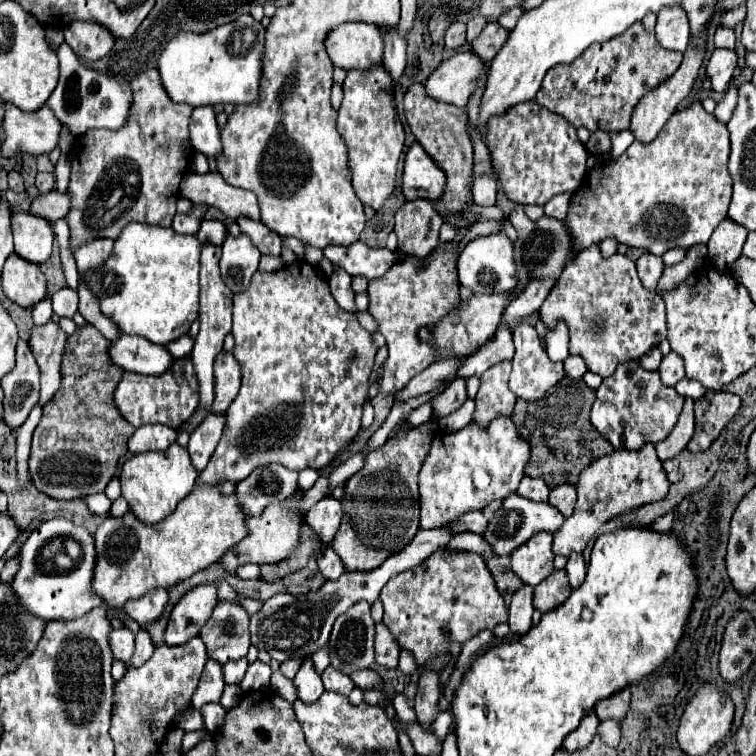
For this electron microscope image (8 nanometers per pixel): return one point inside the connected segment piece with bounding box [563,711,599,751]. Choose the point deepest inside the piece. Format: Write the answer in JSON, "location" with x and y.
{"location":[587,730]}

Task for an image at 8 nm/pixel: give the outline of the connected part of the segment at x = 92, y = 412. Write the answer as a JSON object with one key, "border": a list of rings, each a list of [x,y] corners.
{"border":[[[91,323],[77,327],[75,333],[67,337],[67,353],[63,353],[63,383],[59,387],[59,393],[55,393],[53,399],[45,403],[43,417],[33,433],[29,475],[39,491],[55,499],[77,499],[103,491],[113,479],[119,461],[125,457],[127,439],[135,431],[135,427],[119,415],[113,403],[115,385],[121,381],[123,369],[107,359],[107,345],[107,339]]]}

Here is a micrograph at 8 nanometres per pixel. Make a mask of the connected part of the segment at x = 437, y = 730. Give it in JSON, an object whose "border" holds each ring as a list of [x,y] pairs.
{"border":[[[443,711],[437,719],[435,719],[435,727],[431,727],[433,735],[437,735],[437,739],[441,739],[441,735],[447,735],[453,727],[453,717],[449,711]]]}

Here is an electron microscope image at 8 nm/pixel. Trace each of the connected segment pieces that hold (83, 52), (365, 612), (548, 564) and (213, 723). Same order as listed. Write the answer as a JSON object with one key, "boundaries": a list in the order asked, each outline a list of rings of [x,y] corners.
{"boundaries":[[[[75,21],[65,29],[65,43],[73,49],[73,53],[85,61],[97,61],[105,57],[117,37],[107,33],[103,25],[95,21]]],[[[359,601],[337,617],[329,647],[331,665],[349,675],[357,669],[367,669],[375,661],[373,651],[375,623],[371,619],[371,605]]],[[[541,531],[519,549],[515,549],[515,553],[511,553],[511,569],[515,571],[515,575],[519,575],[523,583],[535,587],[555,571],[553,557],[555,555],[551,551],[551,533]]],[[[207,703],[203,709],[201,709],[201,717],[203,717],[203,723],[205,723],[205,727],[213,733],[213,731],[217,731],[221,725],[223,725],[223,721],[225,721],[225,709],[219,705],[219,703]]]]}

